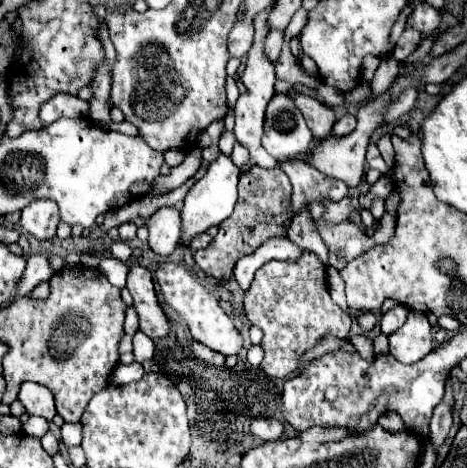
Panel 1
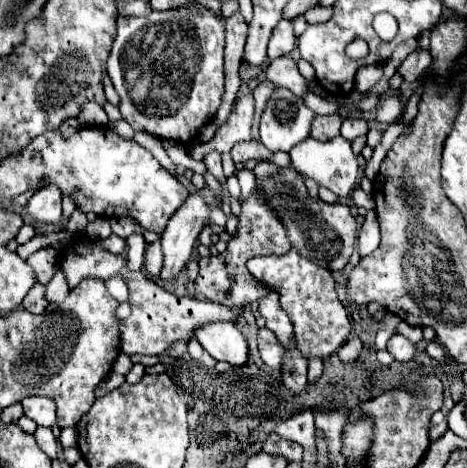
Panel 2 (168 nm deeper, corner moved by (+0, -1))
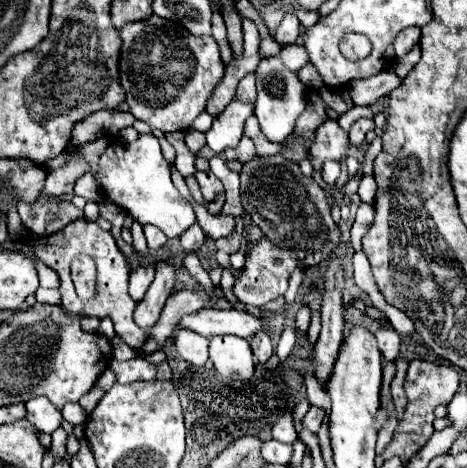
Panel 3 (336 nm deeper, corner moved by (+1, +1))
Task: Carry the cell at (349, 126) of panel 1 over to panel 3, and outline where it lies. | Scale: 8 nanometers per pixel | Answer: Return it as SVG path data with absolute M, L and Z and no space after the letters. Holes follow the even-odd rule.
M368 118L356 120L356 122L352 124L352 128L350 128L350 144L352 144L352 146L362 144L368 130L374 130L374 120L368 120Z

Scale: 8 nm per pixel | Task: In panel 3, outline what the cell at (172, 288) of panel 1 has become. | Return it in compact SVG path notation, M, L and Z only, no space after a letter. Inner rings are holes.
M214 336L210 360L222 378L248 380L254 374L254 356L248 340L238 336Z

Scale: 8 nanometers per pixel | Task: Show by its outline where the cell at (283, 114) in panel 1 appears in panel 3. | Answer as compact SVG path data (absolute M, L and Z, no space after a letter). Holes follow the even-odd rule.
M268 56L268 58L262 58L258 68L256 68L256 90L258 90L258 98L254 102L254 114L256 114L256 118L260 122L262 132L272 142L286 140L294 130L296 118L306 108L304 84L298 80L296 72L288 70L282 64L282 60L278 56Z

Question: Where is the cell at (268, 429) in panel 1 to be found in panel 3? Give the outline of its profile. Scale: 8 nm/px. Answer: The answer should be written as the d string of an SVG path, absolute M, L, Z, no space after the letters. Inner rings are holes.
M310 406L310 410L308 410L308 412L306 412L306 416L302 418L302 424L304 424L308 430L316 432L316 430L320 428L320 424L324 422L324 418L326 418L326 410L324 410L324 408Z

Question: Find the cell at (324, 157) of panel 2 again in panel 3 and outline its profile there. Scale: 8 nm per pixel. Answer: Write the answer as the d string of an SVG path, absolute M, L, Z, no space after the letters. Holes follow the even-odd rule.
M332 160L324 162L324 168L322 168L322 178L324 178L324 182L326 182L328 186L332 186L332 184L338 180L338 176L340 176L340 162L332 162Z

